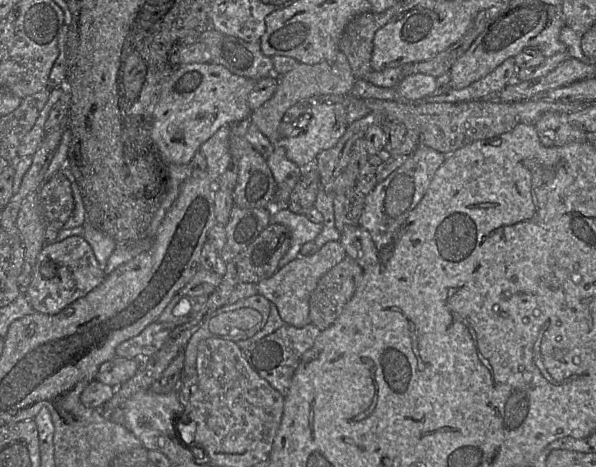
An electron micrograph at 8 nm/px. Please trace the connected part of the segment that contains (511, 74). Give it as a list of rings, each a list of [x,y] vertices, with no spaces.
[[[514,58],[506,59],[493,72],[463,89],[449,89],[441,95],[430,95],[416,101],[428,103],[461,103],[494,99],[498,93],[516,78],[517,69]]]

